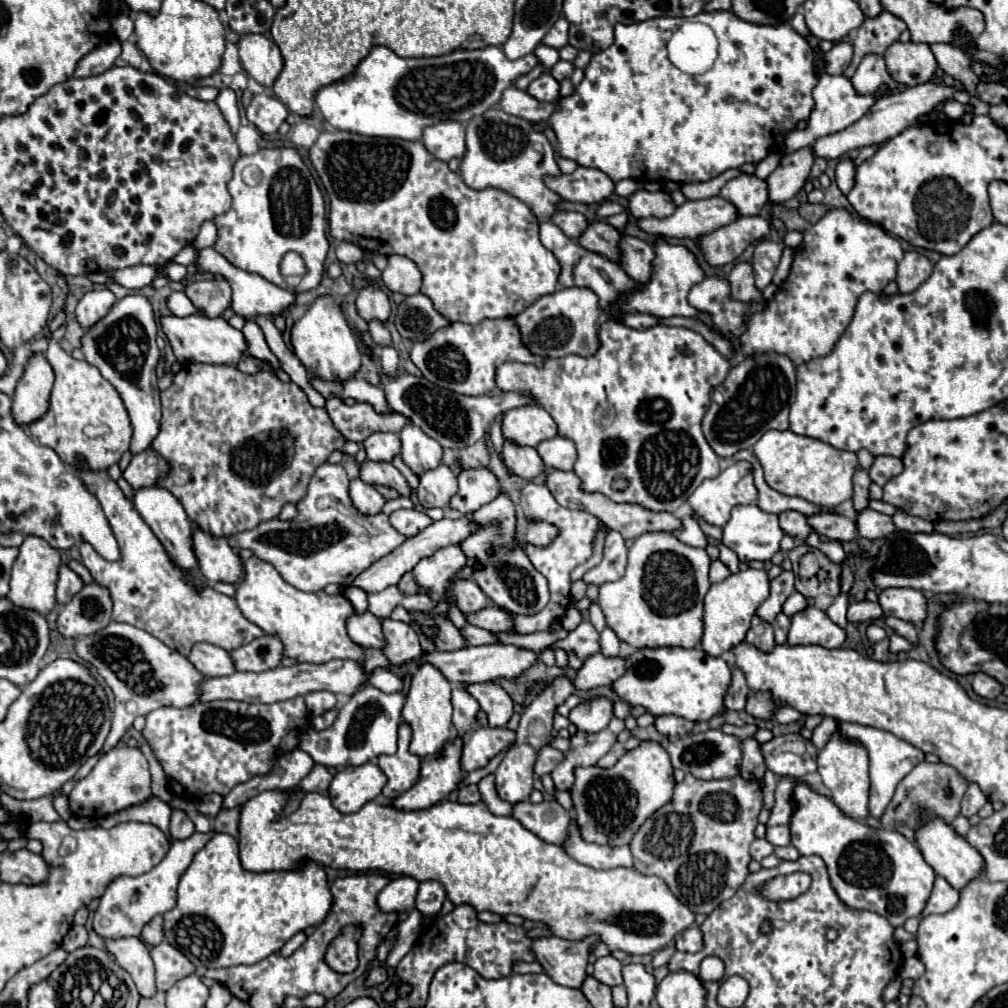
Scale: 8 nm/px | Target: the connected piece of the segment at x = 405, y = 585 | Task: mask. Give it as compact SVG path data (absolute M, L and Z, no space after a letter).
M406 572L406 574L400 578L398 590L400 590L402 594L426 594L426 596L432 596L432 592L430 592L428 588L422 588L422 586L416 584L412 572Z

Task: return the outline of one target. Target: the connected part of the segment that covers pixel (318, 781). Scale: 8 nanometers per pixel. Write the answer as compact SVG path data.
M316 764L312 768L312 772L298 784L296 790L300 790L300 792L326 792L330 780L332 780L332 774L324 766Z

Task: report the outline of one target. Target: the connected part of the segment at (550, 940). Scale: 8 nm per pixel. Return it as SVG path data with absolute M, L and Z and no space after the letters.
M597 935L589 936L582 942L566 942L558 936L542 936L534 940L532 950L554 982L580 990L582 978L586 978L588 949L597 941Z

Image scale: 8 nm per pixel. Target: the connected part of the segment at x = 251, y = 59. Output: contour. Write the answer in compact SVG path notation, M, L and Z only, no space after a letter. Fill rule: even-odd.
M244 34L238 40L238 54L244 72L258 84L270 88L282 70L278 46L264 34Z

